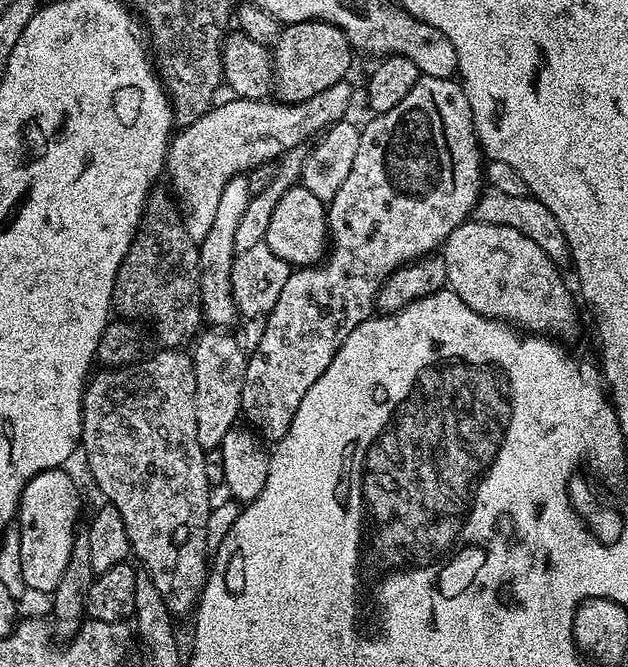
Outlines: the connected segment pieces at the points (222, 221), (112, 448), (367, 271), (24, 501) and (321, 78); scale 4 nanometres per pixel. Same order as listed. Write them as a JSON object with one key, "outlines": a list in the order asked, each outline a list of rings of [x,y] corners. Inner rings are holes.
{"outlines":[[[[239,175],[230,178],[223,187],[222,198],[219,199],[218,210],[215,212],[214,222],[206,236],[200,241],[200,302],[202,316],[209,325],[224,330],[238,320],[236,303],[232,297],[232,264],[237,258],[234,246],[234,233],[238,230],[238,222],[242,219],[242,213],[251,202],[250,182],[247,175]]],[[[164,348],[159,350],[152,357],[141,359],[135,364],[127,364],[124,368],[104,368],[97,371],[95,375],[87,381],[84,390],[84,421],[80,438],[82,441],[82,456],[88,459],[88,472],[96,479],[96,484],[100,487],[100,492],[104,495],[103,499],[112,504],[122,514],[122,522],[126,522],[126,534],[132,543],[131,555],[140,559],[139,567],[154,578],[154,586],[164,596],[166,606],[171,610],[173,617],[191,617],[196,610],[196,603],[200,601],[200,596],[204,592],[204,581],[208,579],[210,571],[210,544],[208,548],[208,515],[212,512],[212,496],[210,485],[206,478],[206,462],[204,461],[206,449],[198,442],[198,426],[194,418],[194,398],[196,397],[196,379],[194,378],[194,366],[192,357],[187,351],[175,348]],[[118,380],[136,380],[142,382],[142,386],[116,386],[114,382]]],[[[421,76],[418,82],[414,82],[414,90],[410,90],[410,94],[406,94],[406,98],[402,98],[402,102],[398,102],[398,106],[394,106],[394,110],[373,115],[371,119],[372,121],[368,125],[366,123],[363,125],[358,142],[358,155],[354,158],[354,166],[350,166],[350,174],[346,178],[346,182],[342,182],[338,194],[334,194],[334,198],[326,208],[330,251],[326,258],[318,264],[310,264],[307,268],[296,268],[289,271],[286,286],[282,286],[282,294],[278,294],[278,302],[274,304],[274,310],[270,310],[266,317],[266,330],[262,330],[262,342],[258,342],[258,350],[254,350],[248,356],[246,378],[242,382],[240,410],[243,419],[268,442],[281,440],[286,434],[286,430],[290,430],[290,422],[294,422],[294,414],[298,414],[298,406],[302,403],[302,398],[306,398],[306,390],[310,390],[310,386],[314,386],[314,382],[318,382],[318,378],[322,378],[326,366],[330,366],[330,362],[334,358],[334,354],[338,354],[342,342],[346,342],[346,338],[350,338],[353,330],[373,315],[376,307],[376,295],[382,282],[386,282],[386,278],[390,278],[390,274],[394,274],[394,270],[398,270],[409,260],[416,260],[419,256],[435,253],[443,245],[444,239],[458,225],[465,223],[473,215],[480,193],[486,184],[486,160],[480,151],[480,143],[474,130],[470,102],[466,98],[464,89],[455,79]]],[[[63,467],[51,468],[40,472],[28,480],[28,484],[20,495],[18,509],[18,535],[20,538],[20,565],[25,589],[33,588],[36,592],[51,594],[55,592],[58,582],[62,582],[62,573],[66,571],[66,562],[70,558],[70,546],[74,542],[78,525],[76,519],[80,516],[80,492],[72,481],[72,476]]],[[[303,20],[280,29],[272,53],[274,96],[285,104],[302,103],[327,87],[343,81],[352,68],[354,49],[338,26],[321,20]]]]}

